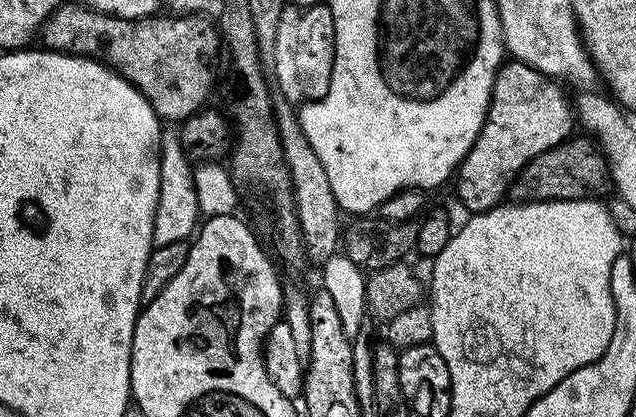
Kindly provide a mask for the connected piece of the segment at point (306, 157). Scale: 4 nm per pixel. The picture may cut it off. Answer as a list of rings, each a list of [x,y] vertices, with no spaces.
[[[275,100],[275,121],[281,138],[281,150],[285,154],[285,162],[291,171],[291,189],[297,210],[297,222],[303,235],[303,251],[308,261],[316,260],[316,265],[323,265],[330,256],[336,255],[341,248],[341,209],[335,201],[333,186],[329,186],[329,178],[325,175],[325,166],[321,166],[321,158],[317,158],[313,146],[309,146],[309,138],[305,130],[301,130],[298,111],[286,100]]]

